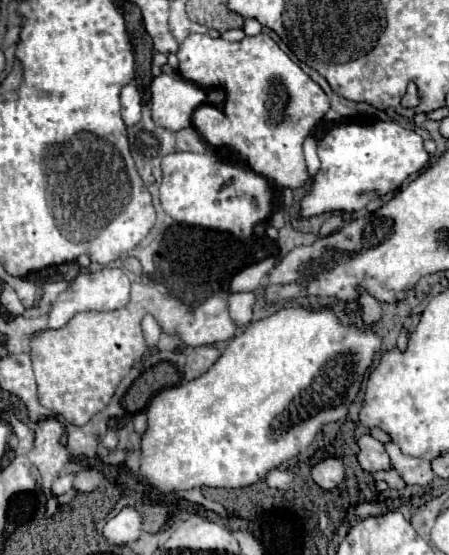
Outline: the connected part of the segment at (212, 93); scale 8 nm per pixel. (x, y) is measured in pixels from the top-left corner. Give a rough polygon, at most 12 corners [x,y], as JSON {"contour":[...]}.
{"contour":[[178,74],[156,76],[152,118],[180,132],[202,104],[222,106],[222,88]]}

